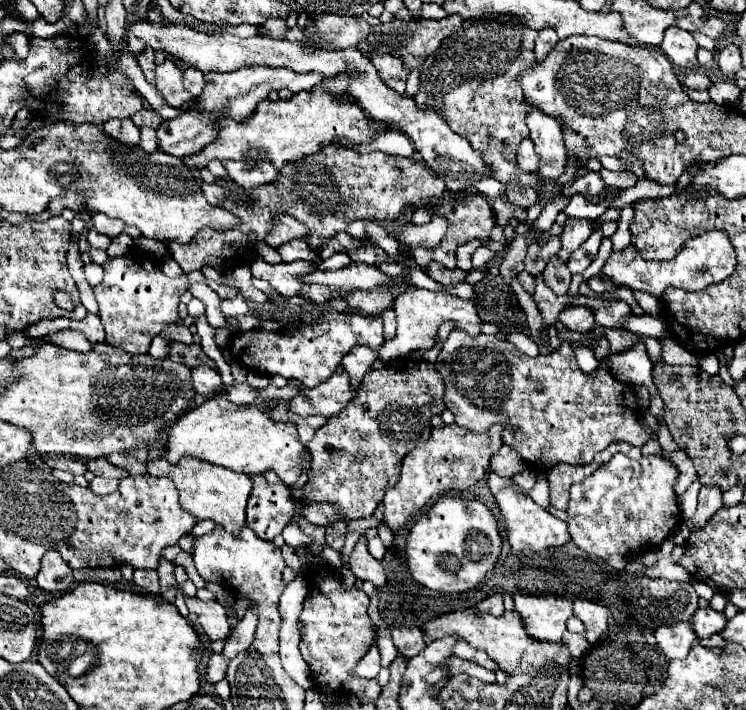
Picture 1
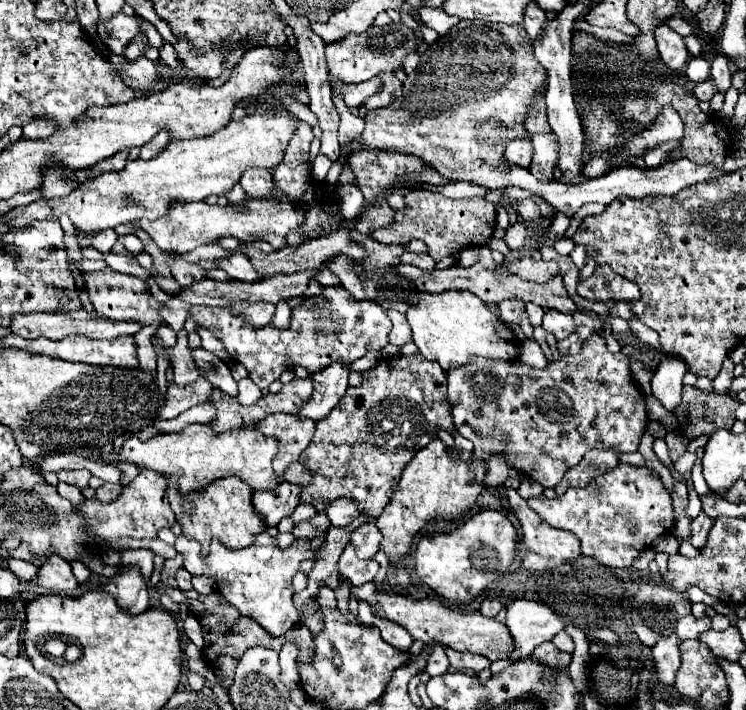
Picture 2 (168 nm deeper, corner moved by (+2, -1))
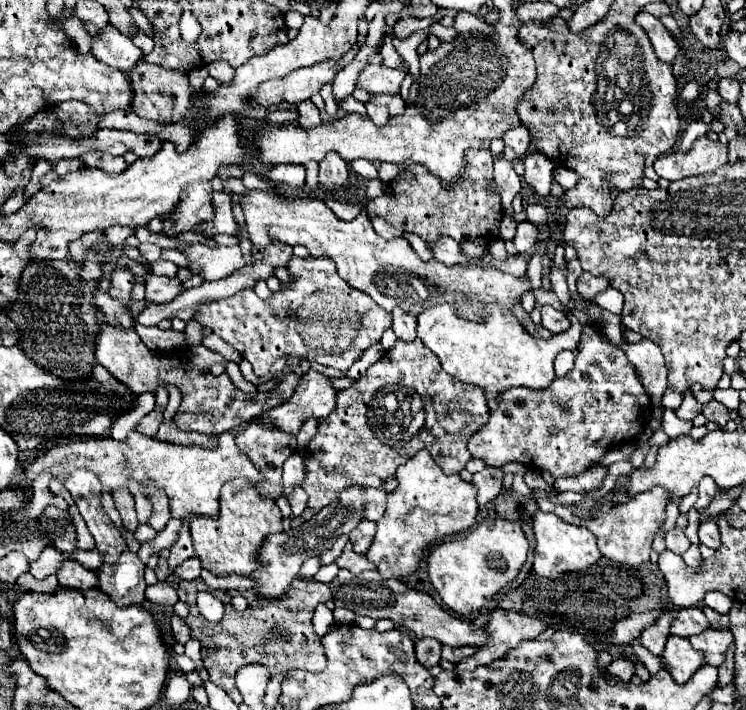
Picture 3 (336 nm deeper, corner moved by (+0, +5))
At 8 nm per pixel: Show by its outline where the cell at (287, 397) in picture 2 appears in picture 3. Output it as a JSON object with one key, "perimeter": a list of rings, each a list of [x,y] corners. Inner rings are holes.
{"perimeter":[[[102,324],[96,342],[94,342],[94,356],[96,362],[102,364],[108,372],[112,372],[120,382],[124,382],[134,394],[144,394],[144,392],[156,392],[156,386],[166,386],[166,384],[176,384],[182,390],[182,404],[174,416],[174,422],[178,424],[180,430],[186,432],[200,432],[206,436],[218,436],[222,432],[236,432],[242,426],[246,426],[252,418],[262,414],[264,410],[272,410],[280,404],[284,404],[296,390],[300,376],[288,374],[274,390],[264,392],[264,394],[254,394],[254,398],[240,400],[238,390],[230,382],[226,374],[212,376],[210,372],[202,372],[194,364],[188,362],[186,352],[152,352],[148,350],[142,340],[138,338],[134,328],[116,328],[110,324]],[[258,400],[258,402],[256,402]]]}

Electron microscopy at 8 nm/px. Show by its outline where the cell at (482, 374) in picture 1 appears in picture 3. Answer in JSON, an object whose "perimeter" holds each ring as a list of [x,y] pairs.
{"perimeter":[[[584,326],[574,368],[566,376],[554,378],[546,390],[518,386],[502,392],[498,396],[498,408],[490,412],[490,420],[470,438],[468,450],[472,458],[480,458],[486,466],[522,462],[532,470],[548,472],[552,478],[560,478],[562,474],[578,474],[584,466],[598,462],[614,446],[634,442],[636,436],[642,434],[648,416],[650,398],[638,380],[634,366],[626,360],[624,350],[600,338],[594,328]]]}

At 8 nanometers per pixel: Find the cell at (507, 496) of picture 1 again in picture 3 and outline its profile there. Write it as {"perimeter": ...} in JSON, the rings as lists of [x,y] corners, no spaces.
{"perimeter":[[[538,510],[534,514],[534,534],[536,534],[534,572],[538,576],[556,578],[562,572],[586,570],[602,556],[598,546],[596,546],[596,538],[594,538],[594,534],[588,528],[566,524],[556,514],[546,514],[546,512]]]}

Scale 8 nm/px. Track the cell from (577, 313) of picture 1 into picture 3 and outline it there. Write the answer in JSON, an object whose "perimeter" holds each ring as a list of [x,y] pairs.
{"perimeter":[[[542,306],[542,326],[550,332],[566,332],[570,328],[570,320],[564,312],[552,306]]]}

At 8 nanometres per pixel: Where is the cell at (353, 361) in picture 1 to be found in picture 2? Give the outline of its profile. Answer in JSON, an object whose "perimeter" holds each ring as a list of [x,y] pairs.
{"perimeter":[[[332,364],[312,374],[312,380],[314,380],[312,398],[298,410],[296,416],[308,418],[314,422],[324,420],[344,396],[348,388],[348,376],[350,376],[350,370],[348,366],[342,366],[342,364]]]}

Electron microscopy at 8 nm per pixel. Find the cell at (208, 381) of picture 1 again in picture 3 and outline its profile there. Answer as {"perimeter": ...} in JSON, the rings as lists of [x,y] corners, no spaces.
{"perimeter":[[[134,324],[140,340],[150,348],[150,350],[172,350],[172,348],[182,348],[188,346],[186,344],[186,336],[184,332],[178,330],[160,330],[158,326],[142,326],[142,324]]]}

